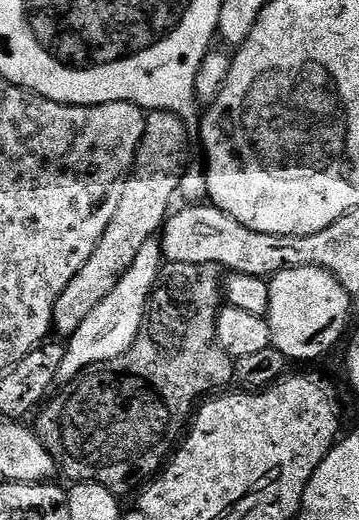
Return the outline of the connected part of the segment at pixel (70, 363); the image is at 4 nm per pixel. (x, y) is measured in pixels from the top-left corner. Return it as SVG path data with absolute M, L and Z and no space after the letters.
M160 243L145 244L136 255L135 262L131 262L131 266L123 274L123 278L119 278L115 290L111 290L111 294L107 294L107 298L103 298L103 302L99 302L99 306L91 310L91 314L83 321L83 326L79 326L79 330L75 330L75 334L68 337L63 362L59 362L57 371L58 385L70 384L83 370L96 364L111 362L131 350L141 323L145 321L145 308L149 304L149 296L154 286L157 285L157 276L162 267Z

